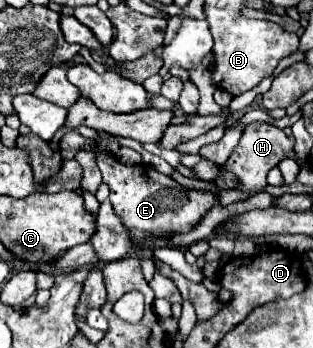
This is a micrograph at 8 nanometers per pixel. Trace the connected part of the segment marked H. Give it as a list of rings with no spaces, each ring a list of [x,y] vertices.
[[[253,122],[245,128],[239,144],[235,146],[235,150],[231,152],[229,160],[223,164],[225,170],[233,172],[239,180],[241,180],[241,186],[243,190],[261,190],[267,186],[265,178],[267,178],[267,172],[275,166],[279,166],[279,162],[283,158],[295,158],[297,160],[297,154],[293,150],[295,146],[295,138],[293,136],[287,136],[283,130],[271,126],[271,124],[263,124],[263,122]]]

